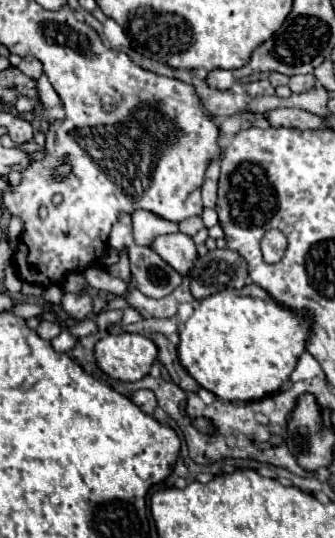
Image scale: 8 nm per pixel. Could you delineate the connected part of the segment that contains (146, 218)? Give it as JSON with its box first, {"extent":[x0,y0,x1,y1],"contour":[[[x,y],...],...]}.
{"extent":[132,210,178,246],"contour":[[[134,210],[132,222],[134,222],[134,242],[138,246],[148,246],[158,234],[178,232],[176,222],[164,220],[158,214],[148,212],[148,210]]]}

